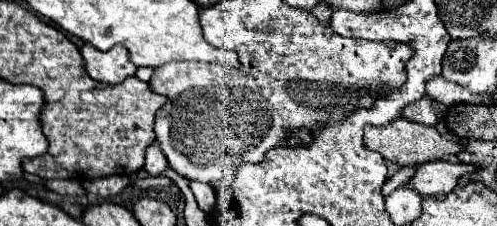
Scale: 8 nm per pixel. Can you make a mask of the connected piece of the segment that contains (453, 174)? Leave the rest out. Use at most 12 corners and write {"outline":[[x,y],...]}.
{"outline":[[466,164],[418,166],[408,184],[440,200],[456,188]]}

